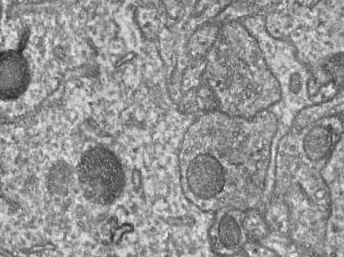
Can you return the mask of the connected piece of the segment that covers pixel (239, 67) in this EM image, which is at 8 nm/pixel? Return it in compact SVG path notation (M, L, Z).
M240 21L221 26L217 38L205 55L206 68L201 84L211 88L218 101L218 109L230 116L252 118L281 98L278 80L267 67L257 40Z

